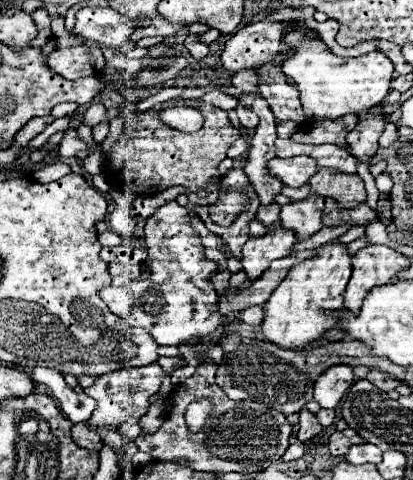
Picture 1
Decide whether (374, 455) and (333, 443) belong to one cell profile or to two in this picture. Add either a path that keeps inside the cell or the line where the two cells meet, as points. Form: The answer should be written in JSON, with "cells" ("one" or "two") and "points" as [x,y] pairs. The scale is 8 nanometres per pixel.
{"cells":"two","points":[[344,458],[345,453],[348,453],[350,446],[353,446],[354,444],[361,444],[365,441]]}

